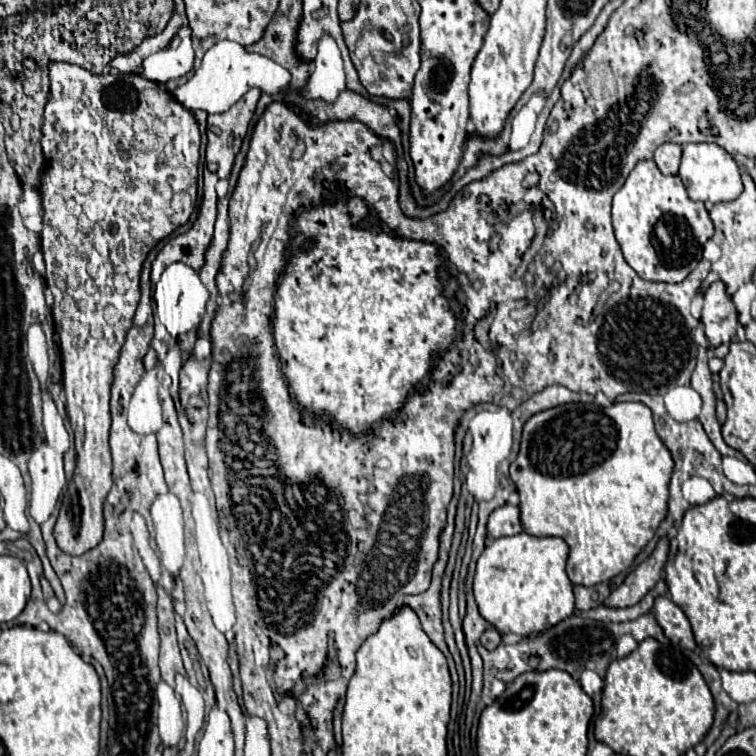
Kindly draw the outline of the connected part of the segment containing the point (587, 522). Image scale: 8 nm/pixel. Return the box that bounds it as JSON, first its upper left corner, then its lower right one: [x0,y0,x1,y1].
[510,403,674,587]

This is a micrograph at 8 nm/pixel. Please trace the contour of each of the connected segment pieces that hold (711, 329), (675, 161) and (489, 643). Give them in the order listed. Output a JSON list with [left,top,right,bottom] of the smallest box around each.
[[702,281,738,349],[654,143,682,175],[480,627,500,647]]

